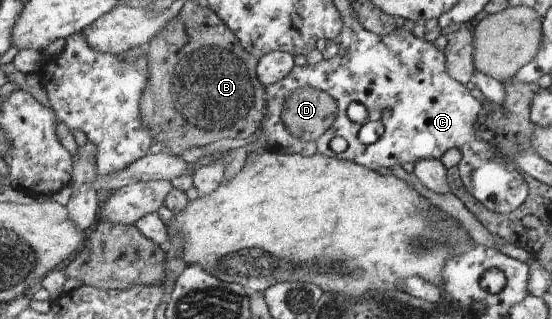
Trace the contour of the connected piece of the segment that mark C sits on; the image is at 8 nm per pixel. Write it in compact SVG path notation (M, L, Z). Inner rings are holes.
M358 17L358 21L351 26L343 26L340 34L339 54L335 58L325 59L316 64L307 64L297 66L291 71L291 74L274 85L267 87L268 92L268 114L267 122L262 128L266 136L265 146L270 150L275 150L283 154L301 154L311 157L315 154L335 156L331 150L331 140L335 136L341 136L348 142L347 152L341 154L341 160L355 160L357 164L363 164L370 170L381 170L381 168L393 168L393 166L403 166L407 162L415 164L417 160L440 159L443 154L451 148L463 148L467 142L478 137L477 118L485 109L485 104L471 94L471 90L466 85L461 84L451 74L447 72L447 59L444 49L439 50L432 42L427 42L425 38L415 36L411 30L401 30L399 34L390 34L379 36L374 32L369 32L368 28ZM303 84L312 85L315 89L325 92L333 98L338 107L338 116L331 127L325 133L314 141L301 142L289 130L285 128L281 120L281 112L275 112L275 96L285 98L290 96L291 92ZM351 102L360 102L368 111L366 121L380 121L384 126L384 134L373 144L363 144L359 140L359 129L363 123L354 122L347 116L347 108Z

